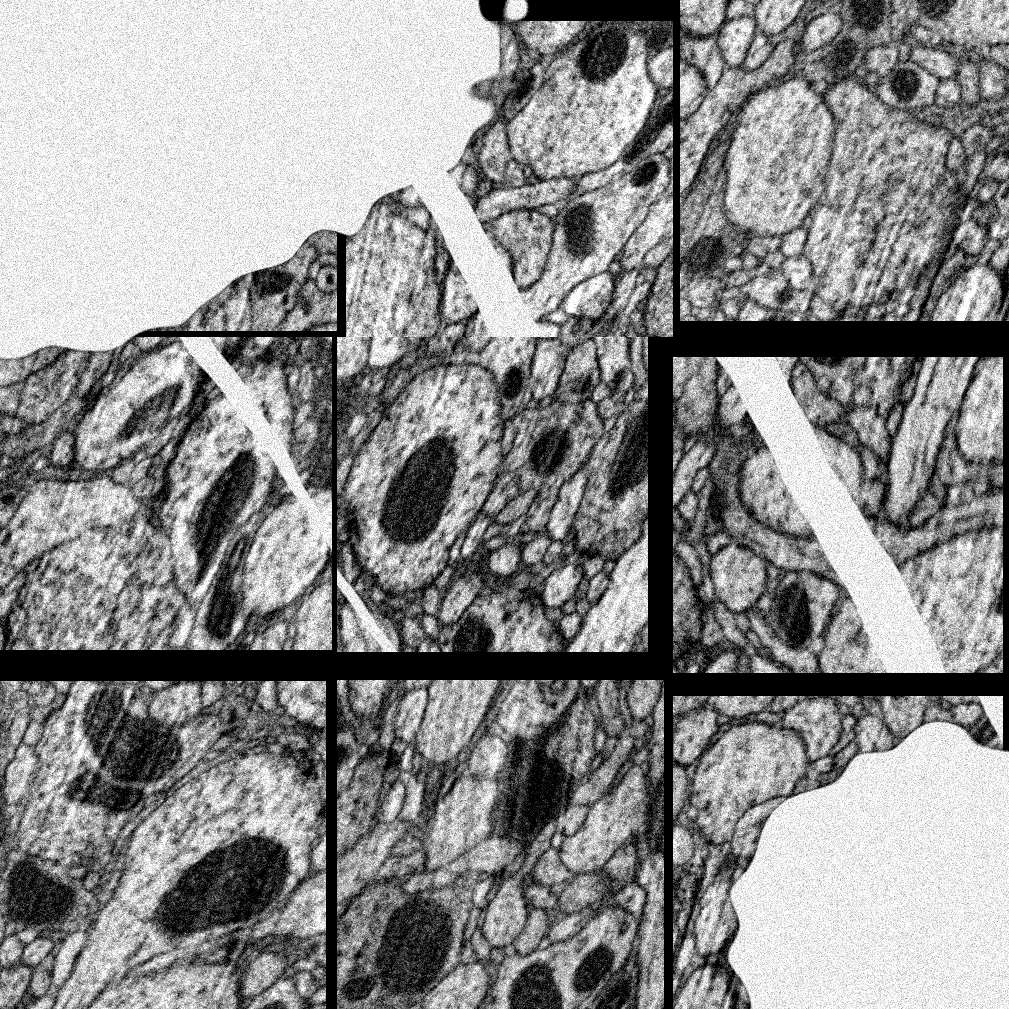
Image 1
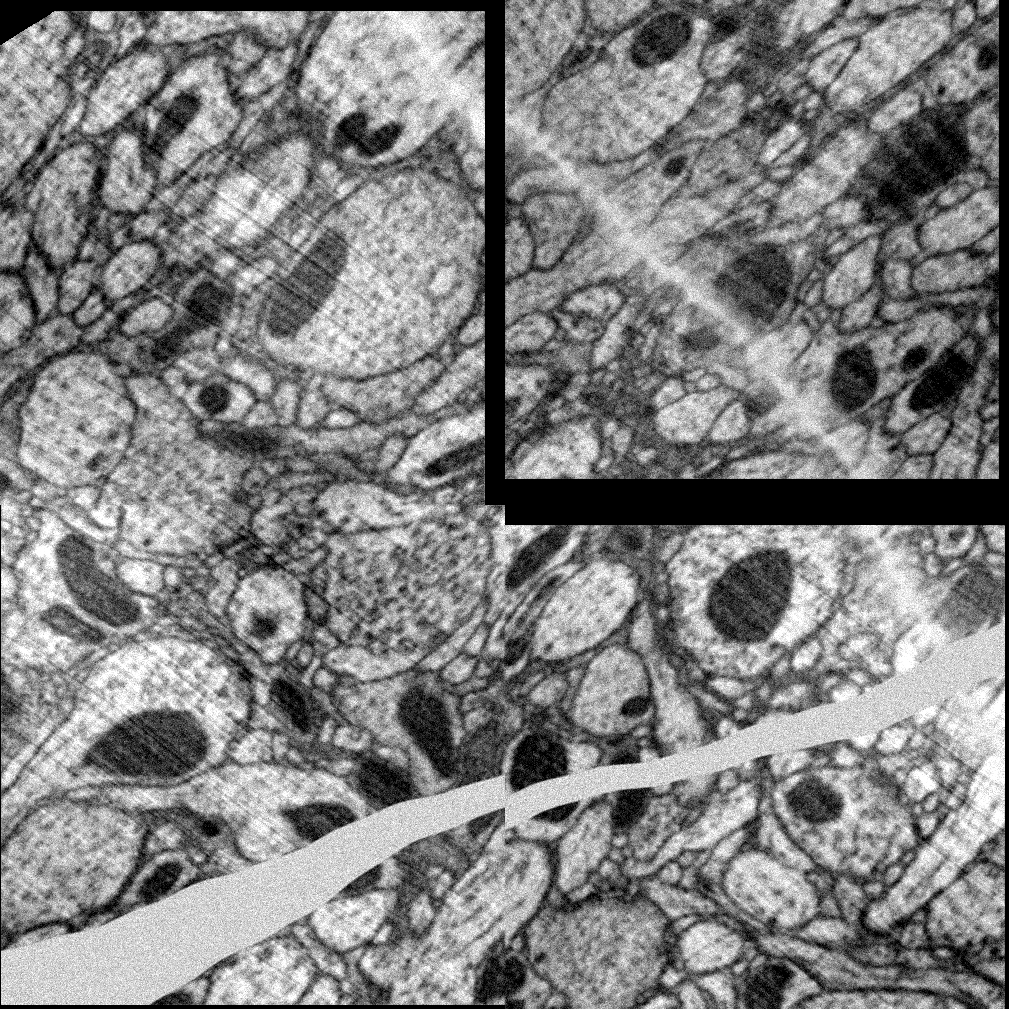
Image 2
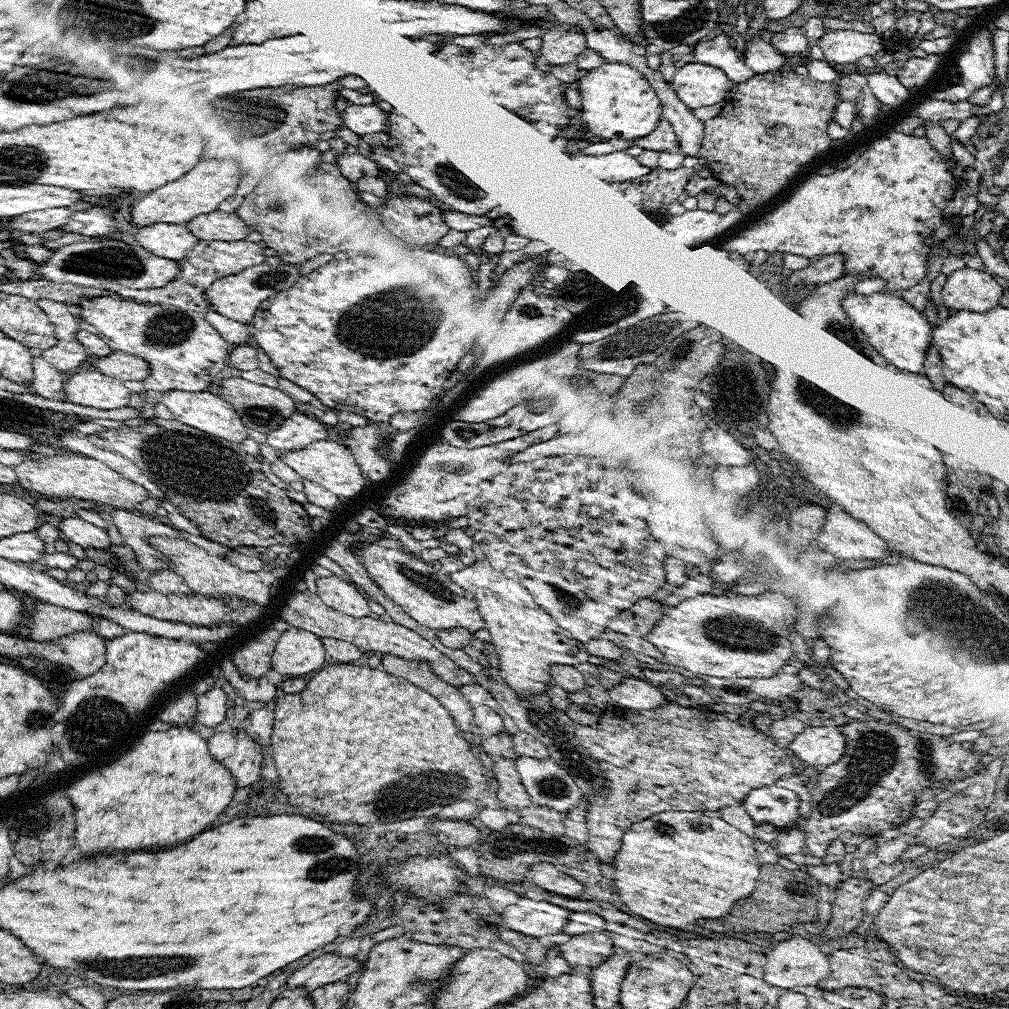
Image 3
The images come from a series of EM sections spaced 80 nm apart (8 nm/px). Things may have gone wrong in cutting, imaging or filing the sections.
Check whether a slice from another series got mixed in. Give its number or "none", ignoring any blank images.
none

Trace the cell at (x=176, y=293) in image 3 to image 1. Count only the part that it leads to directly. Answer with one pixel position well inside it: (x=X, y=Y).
(x=546, y=366)

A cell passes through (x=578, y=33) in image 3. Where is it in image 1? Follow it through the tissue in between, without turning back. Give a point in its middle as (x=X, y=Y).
(x=873, y=432)

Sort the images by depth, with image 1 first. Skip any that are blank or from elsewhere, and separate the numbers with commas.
1, 2, 3

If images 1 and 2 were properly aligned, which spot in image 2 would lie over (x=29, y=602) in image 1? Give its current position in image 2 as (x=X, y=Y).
(x=337, y=575)

